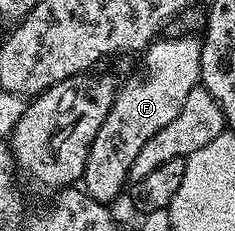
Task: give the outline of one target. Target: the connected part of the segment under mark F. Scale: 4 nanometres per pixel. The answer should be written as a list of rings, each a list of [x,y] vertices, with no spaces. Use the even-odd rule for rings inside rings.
[[[179,33],[174,37],[176,39],[156,38],[146,48],[142,56],[143,76],[129,80],[124,87],[122,84],[116,90],[109,117],[101,121],[101,129],[97,129],[97,137],[93,137],[81,187],[99,203],[114,204],[113,201],[122,193],[123,186],[128,186],[131,166],[133,161],[137,161],[137,153],[141,153],[145,141],[161,133],[161,129],[165,129],[165,125],[169,125],[169,121],[173,121],[173,117],[181,113],[185,97],[189,97],[193,88],[200,86],[200,40],[191,33]]]

